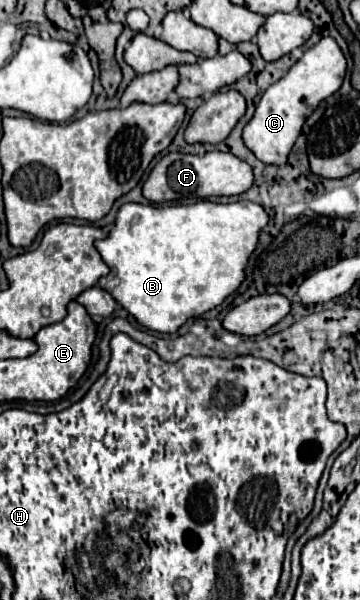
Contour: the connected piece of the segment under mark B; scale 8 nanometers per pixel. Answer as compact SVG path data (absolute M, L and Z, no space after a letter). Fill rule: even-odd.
M199 199L191 204L124 204L118 210L114 230L106 240L98 240L96 248L102 260L108 264L110 274L98 282L100 288L110 292L118 304L122 304L142 326L172 334L186 324L188 318L196 318L216 306L220 306L232 292L240 288L246 278L246 266L252 252L258 246L260 232L268 226L266 210L256 202L239 200L232 204L214 204Z

